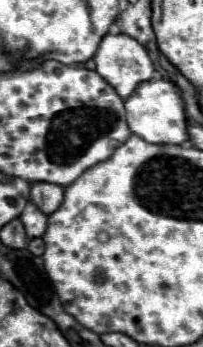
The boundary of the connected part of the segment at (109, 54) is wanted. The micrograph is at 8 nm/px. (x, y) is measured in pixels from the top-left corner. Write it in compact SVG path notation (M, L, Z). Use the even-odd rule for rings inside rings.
M126 33L106 35L94 55L96 71L126 99L138 83L154 77L154 63L142 43Z

